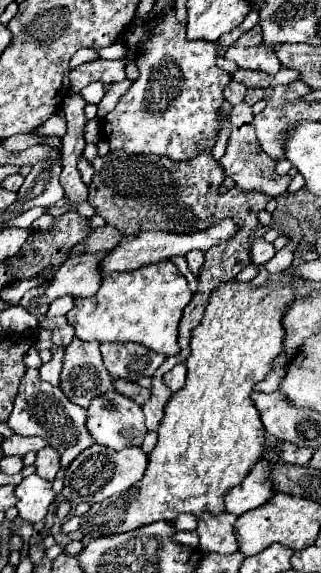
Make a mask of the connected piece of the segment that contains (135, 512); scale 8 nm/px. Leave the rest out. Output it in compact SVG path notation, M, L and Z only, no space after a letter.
M224 281L212 291L202 325L192 333L192 353L186 361L186 385L172 393L164 407L164 417L158 427L158 443L150 453L144 479L130 489L104 499L102 503L94 503L92 509L82 517L84 523L80 531L84 533L84 539L126 533L154 521L170 521L180 513L192 513L194 517L200 517L204 513L218 515L226 511L224 495L236 487L252 463L262 457L266 433L260 425L260 415L252 405L250 395L254 391L254 383L262 381L270 373L274 357L278 357L282 351L282 317L292 301L294 289L280 285L262 285L250 289L248 283Z

